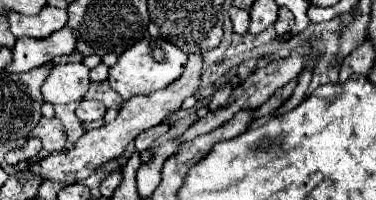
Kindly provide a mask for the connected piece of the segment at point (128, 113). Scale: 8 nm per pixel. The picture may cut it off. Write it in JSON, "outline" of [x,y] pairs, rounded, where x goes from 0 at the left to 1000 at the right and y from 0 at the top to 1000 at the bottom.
{"outline":[[[503,270],[503,310],[497,340],[487,360],[487,380],[476,400],[465,400],[465,420],[449,420],[444,440],[434,440],[434,460],[407,460],[402,480],[359,480],[348,500],[332,510],[332,530],[322,540],[322,560],[311,570],[311,590],[290,620],[279,620],[274,640],[258,650],[237,650],[226,660],[210,710],[199,720],[194,750],[184,760],[157,760],[157,770],[136,770],[130,790],[98,810],[82,830],[82,860],[104,860],[114,870],[125,900],[157,900],[157,910],[215,910],[226,900],[253,840],[263,840],[269,820],[316,790],[338,720],[354,710],[375,660],[428,620],[449,570],[471,560],[487,520],[492,490],[513,480],[529,440],[529,400],[535,400],[535,330],[540,330],[540,280],[535,270]]]}

